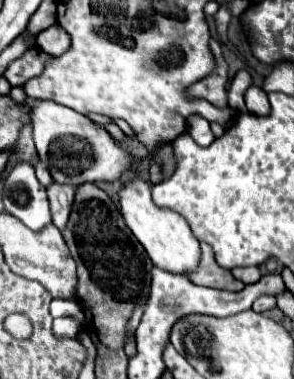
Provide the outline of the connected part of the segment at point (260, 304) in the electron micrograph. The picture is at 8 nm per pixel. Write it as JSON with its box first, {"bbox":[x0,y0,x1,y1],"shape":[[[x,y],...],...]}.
{"bbox":[252,295,277,313],"shape":[[[263,295],[253,303],[252,309],[257,313],[263,313],[263,311],[269,311],[269,309],[275,309],[275,307],[277,307],[277,299],[269,297],[269,295]]]}

